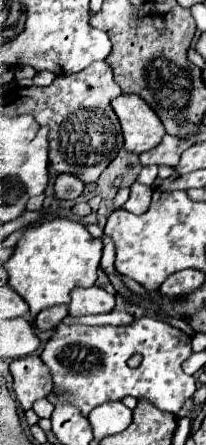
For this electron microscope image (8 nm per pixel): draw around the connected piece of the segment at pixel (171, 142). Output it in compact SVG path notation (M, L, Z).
M169 134L163 136L159 148L153 148L153 150L147 150L139 156L141 164L143 166L149 166L149 164L167 164L167 166L175 166L179 162L179 156L181 152L185 150L187 142L181 142L179 138L173 138Z

